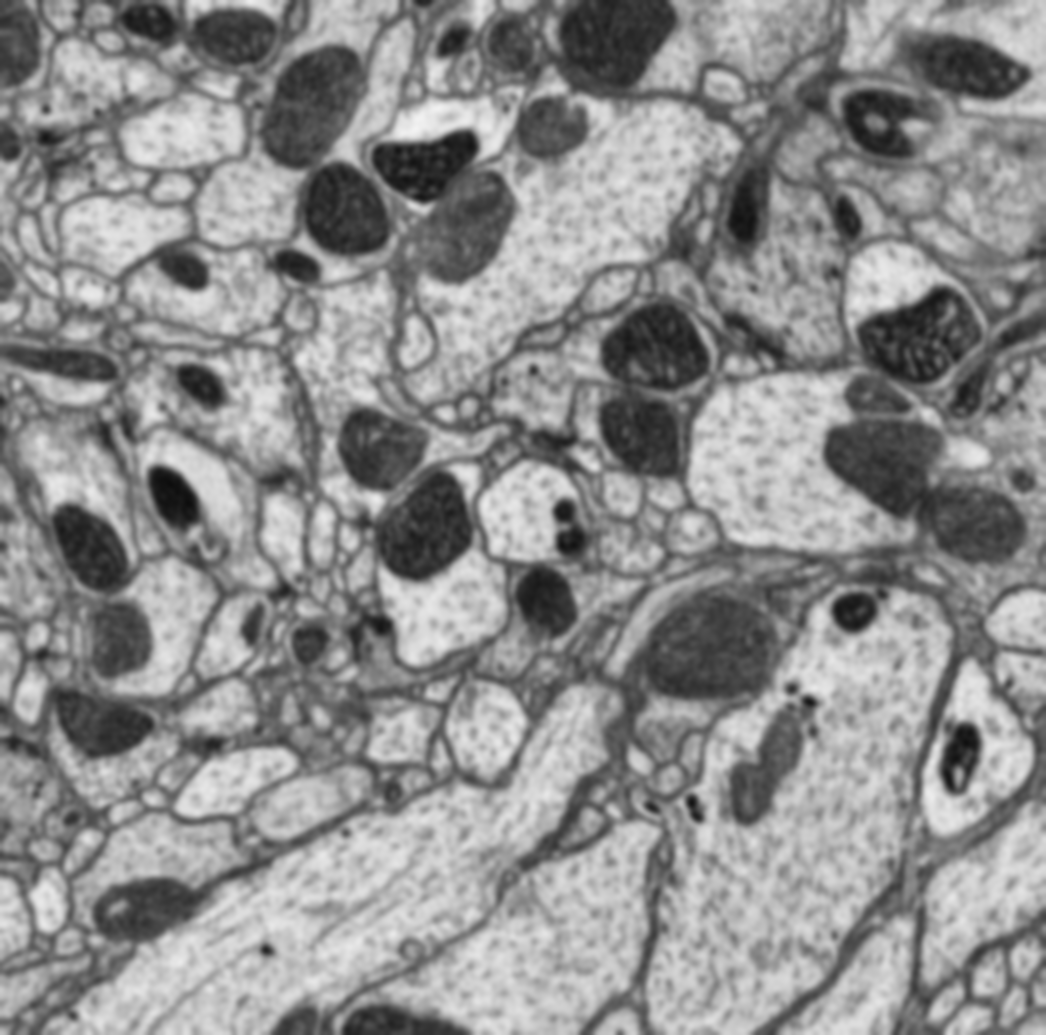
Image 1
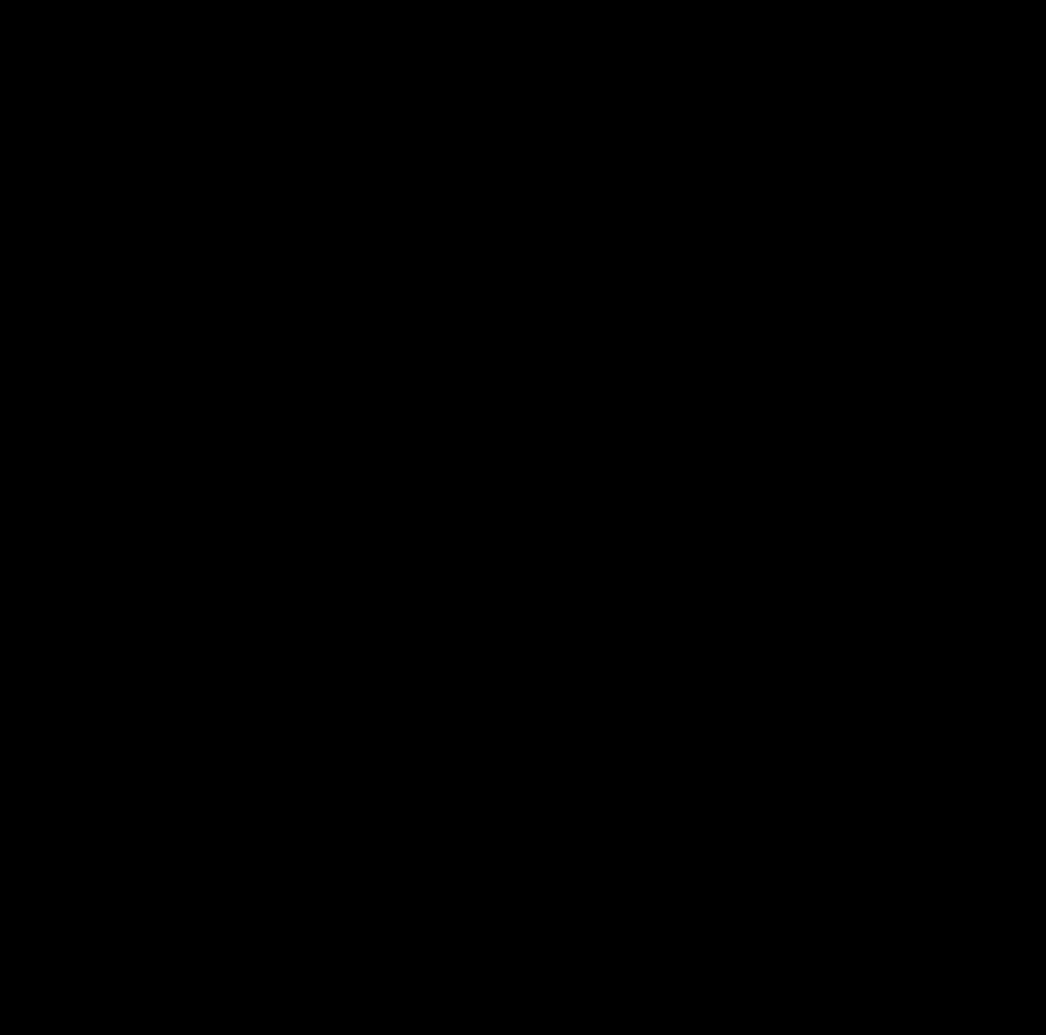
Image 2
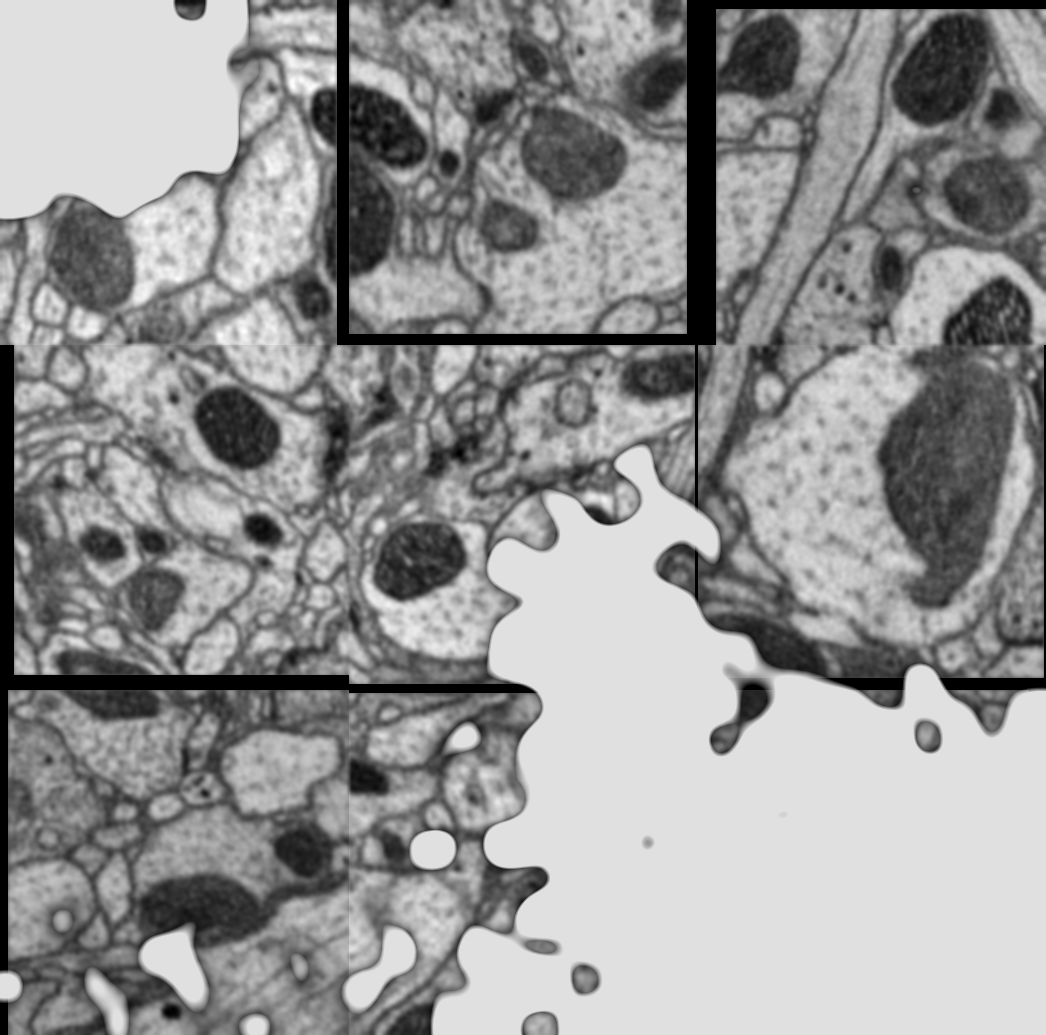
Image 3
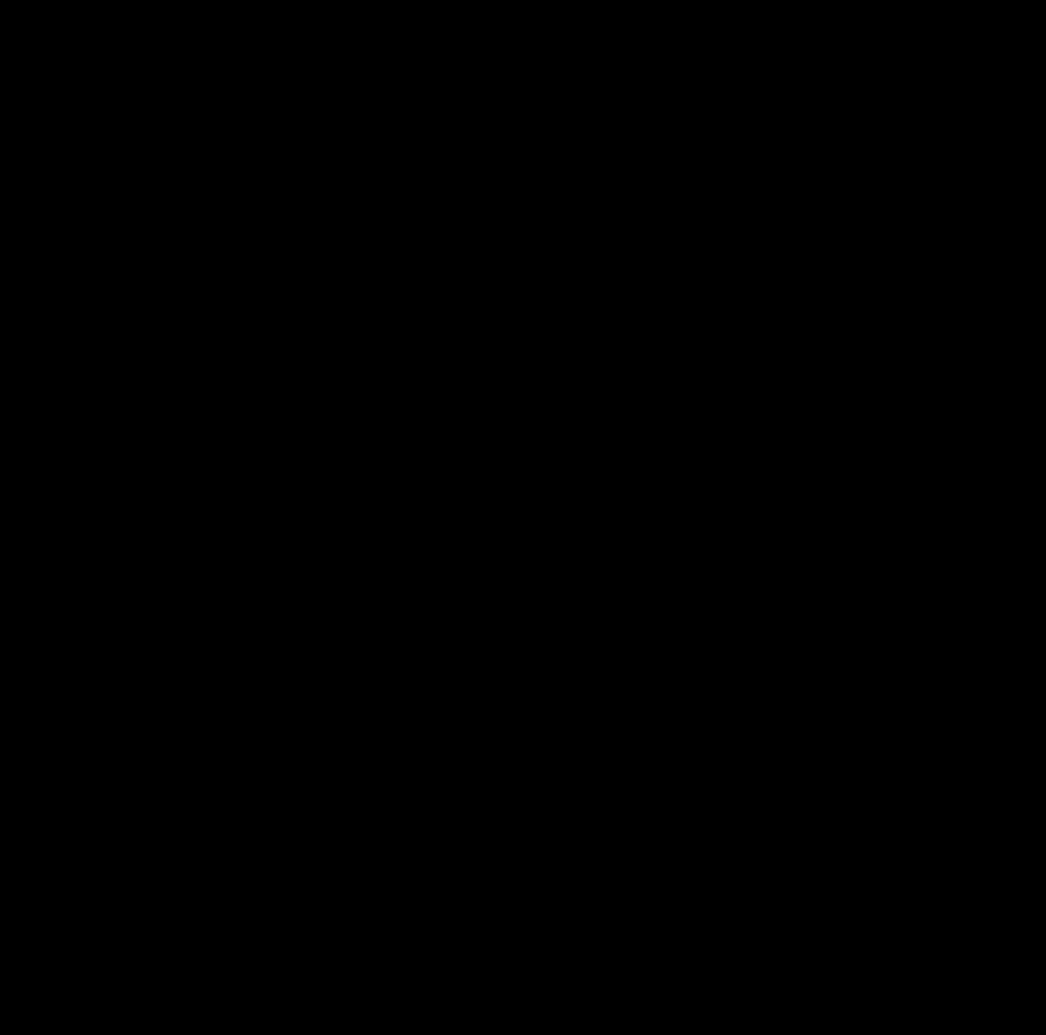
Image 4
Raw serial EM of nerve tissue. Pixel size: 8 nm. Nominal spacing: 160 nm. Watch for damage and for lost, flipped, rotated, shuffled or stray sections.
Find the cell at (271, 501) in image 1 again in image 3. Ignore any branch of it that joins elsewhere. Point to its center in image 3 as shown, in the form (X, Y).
(327, 552)

